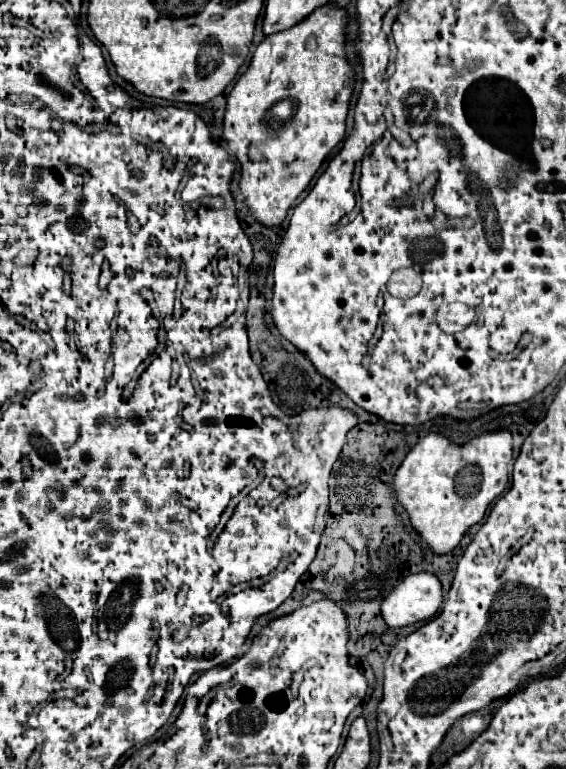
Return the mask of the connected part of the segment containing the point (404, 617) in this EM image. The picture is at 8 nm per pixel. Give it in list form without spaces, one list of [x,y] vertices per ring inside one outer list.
[[[411,574],[381,602],[383,620],[391,628],[403,628],[429,620],[443,602],[441,582],[435,574]]]

